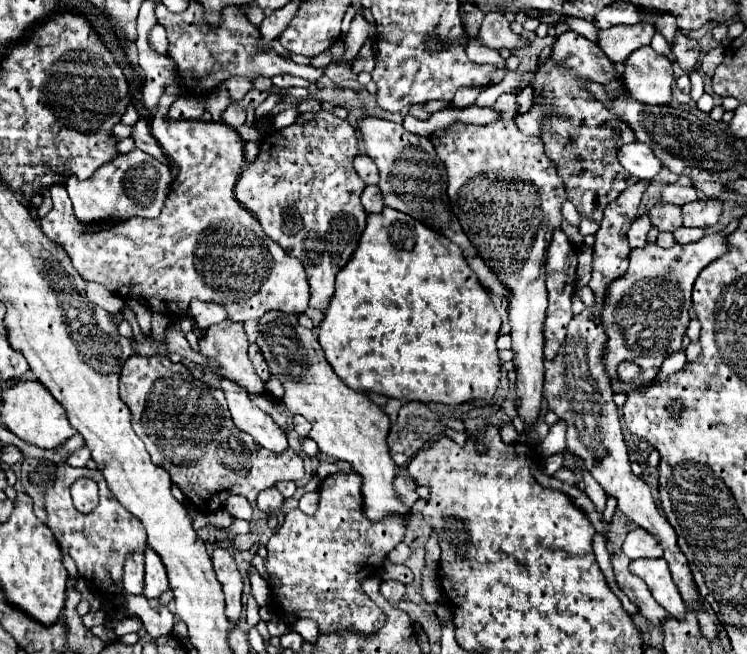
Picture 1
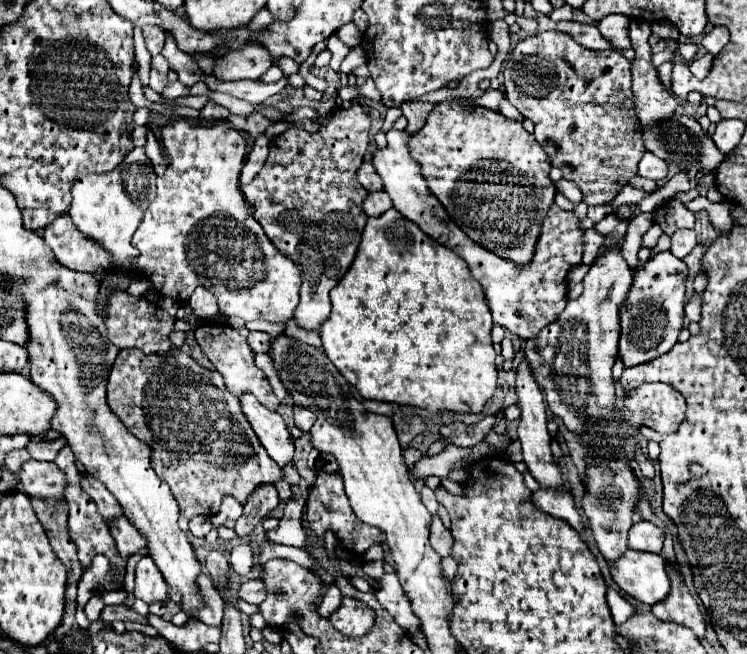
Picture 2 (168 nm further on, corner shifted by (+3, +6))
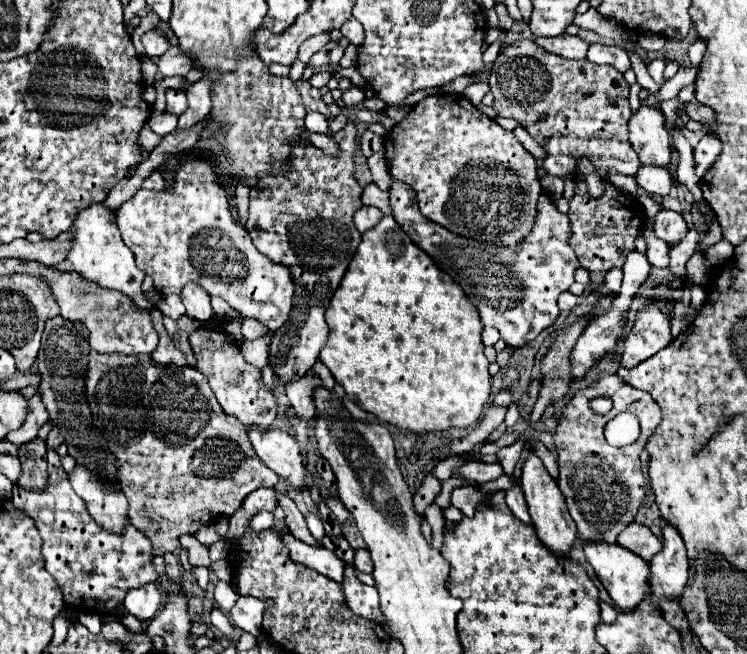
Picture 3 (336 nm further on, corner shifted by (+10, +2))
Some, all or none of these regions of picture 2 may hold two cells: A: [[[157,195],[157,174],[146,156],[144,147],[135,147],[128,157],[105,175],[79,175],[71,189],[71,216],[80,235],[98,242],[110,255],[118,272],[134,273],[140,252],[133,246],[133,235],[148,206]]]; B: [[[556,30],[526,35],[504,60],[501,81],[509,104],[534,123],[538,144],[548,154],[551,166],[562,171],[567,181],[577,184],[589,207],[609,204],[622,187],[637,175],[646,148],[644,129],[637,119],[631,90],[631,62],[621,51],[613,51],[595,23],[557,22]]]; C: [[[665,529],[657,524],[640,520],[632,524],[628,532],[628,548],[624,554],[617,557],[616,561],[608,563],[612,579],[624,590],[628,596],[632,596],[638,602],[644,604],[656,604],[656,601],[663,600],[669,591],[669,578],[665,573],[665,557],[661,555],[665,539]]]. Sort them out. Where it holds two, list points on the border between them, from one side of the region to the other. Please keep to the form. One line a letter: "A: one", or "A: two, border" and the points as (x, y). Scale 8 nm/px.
A: one
B: two, border (555, 30), (568, 34), (577, 43), (588, 49), (602, 50), (609, 48)
C: two, border (629, 547), (645, 551), (660, 554)

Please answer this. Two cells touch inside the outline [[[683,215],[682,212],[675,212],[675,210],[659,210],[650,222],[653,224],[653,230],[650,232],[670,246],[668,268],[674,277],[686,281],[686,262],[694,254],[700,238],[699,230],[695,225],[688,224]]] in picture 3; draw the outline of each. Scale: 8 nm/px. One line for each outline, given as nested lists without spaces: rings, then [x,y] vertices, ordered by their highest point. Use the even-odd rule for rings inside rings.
[[[659,210],[650,222],[653,224],[651,234],[665,241],[670,247],[680,243],[689,231],[689,224],[683,215],[682,212],[675,212],[675,210]]]
[[[689,224],[689,231],[685,235],[685,239],[680,243],[670,247],[669,267],[674,277],[679,277],[682,281],[686,281],[686,262],[694,254],[695,246],[699,241],[699,230],[693,224]]]

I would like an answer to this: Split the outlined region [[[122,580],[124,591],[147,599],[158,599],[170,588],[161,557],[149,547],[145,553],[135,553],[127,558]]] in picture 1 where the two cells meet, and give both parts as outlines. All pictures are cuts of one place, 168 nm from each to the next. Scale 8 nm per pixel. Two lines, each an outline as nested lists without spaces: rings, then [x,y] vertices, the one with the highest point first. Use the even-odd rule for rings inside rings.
[[[147,547],[144,553],[145,587],[143,595],[147,599],[158,599],[159,596],[170,588],[167,570],[159,554]]]
[[[135,553],[127,558],[122,580],[124,591],[129,594],[143,595],[145,587],[144,553]]]

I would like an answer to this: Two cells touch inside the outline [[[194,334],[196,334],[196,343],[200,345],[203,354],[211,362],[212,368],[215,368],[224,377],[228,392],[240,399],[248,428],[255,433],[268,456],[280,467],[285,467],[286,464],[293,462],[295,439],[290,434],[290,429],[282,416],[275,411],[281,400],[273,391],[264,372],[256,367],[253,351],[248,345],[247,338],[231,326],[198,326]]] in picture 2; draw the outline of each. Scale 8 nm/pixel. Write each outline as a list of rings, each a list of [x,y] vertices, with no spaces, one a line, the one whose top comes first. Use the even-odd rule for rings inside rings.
[[[198,326],[194,334],[196,334],[196,343],[200,345],[203,354],[211,362],[212,368],[215,368],[224,377],[228,392],[239,399],[246,393],[252,393],[262,406],[271,411],[277,410],[281,400],[273,391],[264,372],[256,367],[253,351],[248,345],[246,337],[231,326]]]
[[[252,393],[242,395],[240,405],[246,415],[248,428],[255,433],[268,456],[280,467],[293,462],[295,439],[282,416],[262,406]]]

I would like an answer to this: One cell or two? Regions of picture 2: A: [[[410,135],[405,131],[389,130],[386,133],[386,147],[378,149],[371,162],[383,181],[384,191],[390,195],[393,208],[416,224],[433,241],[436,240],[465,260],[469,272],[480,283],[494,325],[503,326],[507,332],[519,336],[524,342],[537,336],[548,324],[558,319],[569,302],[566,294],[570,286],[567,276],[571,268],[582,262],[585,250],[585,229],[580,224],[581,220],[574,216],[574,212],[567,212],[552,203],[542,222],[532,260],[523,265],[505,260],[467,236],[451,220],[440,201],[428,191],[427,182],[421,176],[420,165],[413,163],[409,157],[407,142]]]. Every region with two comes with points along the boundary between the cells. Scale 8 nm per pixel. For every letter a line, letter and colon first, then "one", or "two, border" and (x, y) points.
A: one

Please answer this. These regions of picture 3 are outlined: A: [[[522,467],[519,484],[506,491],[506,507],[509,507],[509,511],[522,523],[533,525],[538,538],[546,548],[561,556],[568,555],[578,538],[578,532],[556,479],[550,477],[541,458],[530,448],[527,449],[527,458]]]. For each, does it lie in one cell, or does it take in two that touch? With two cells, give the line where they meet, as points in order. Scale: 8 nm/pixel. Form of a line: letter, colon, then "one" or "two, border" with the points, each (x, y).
A: two, border (519, 484), (526, 504), (532, 524)

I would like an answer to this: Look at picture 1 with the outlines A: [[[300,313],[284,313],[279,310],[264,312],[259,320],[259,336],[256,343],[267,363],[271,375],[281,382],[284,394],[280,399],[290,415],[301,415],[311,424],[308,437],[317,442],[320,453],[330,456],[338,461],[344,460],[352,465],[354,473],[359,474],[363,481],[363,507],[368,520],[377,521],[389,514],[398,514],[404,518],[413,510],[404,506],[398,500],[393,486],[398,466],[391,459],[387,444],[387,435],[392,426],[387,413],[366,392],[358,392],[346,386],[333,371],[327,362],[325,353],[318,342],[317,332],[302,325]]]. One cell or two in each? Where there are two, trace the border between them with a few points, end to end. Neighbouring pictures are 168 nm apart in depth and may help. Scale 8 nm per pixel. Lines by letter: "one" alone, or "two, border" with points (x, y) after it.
A: one

